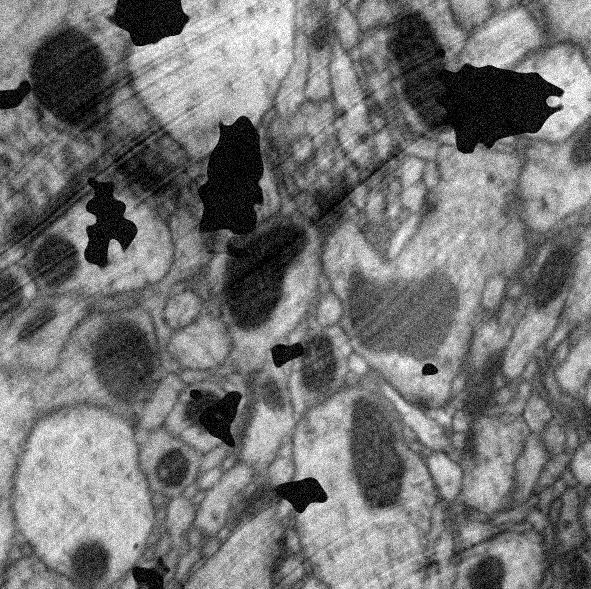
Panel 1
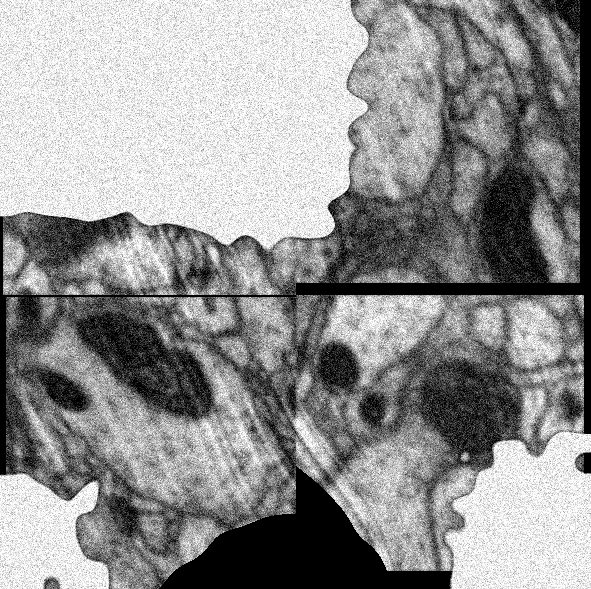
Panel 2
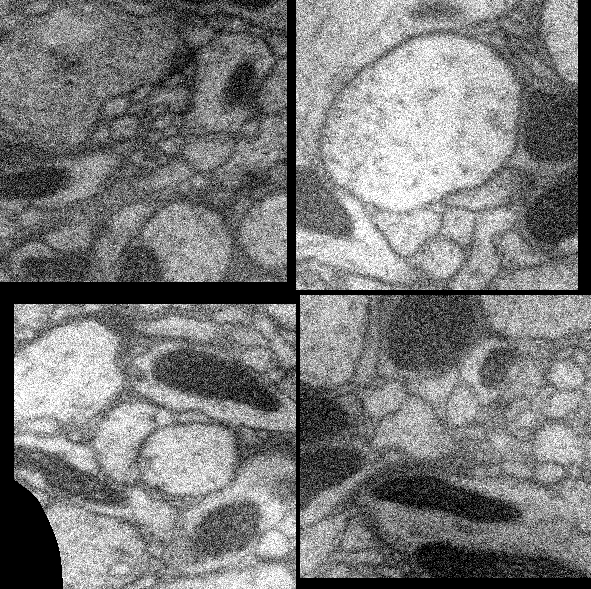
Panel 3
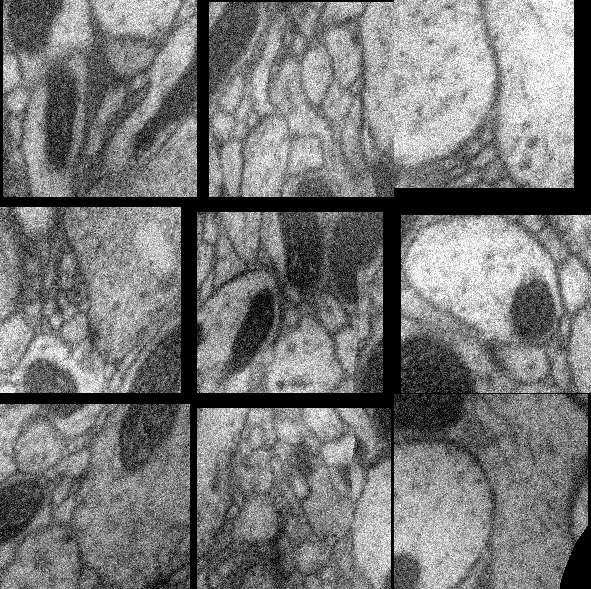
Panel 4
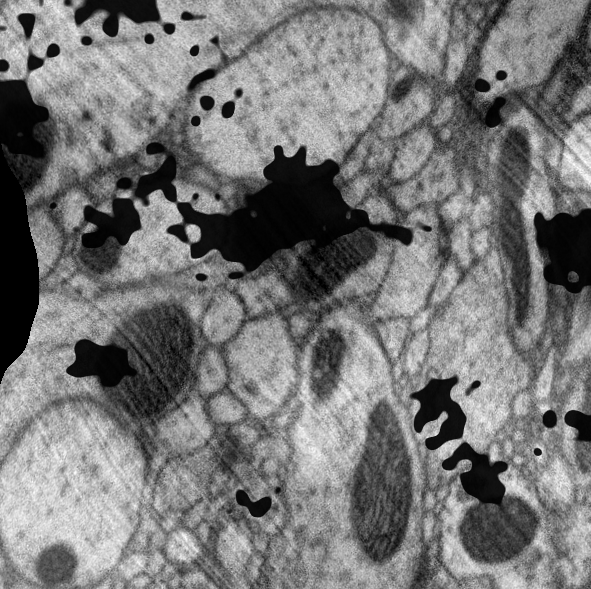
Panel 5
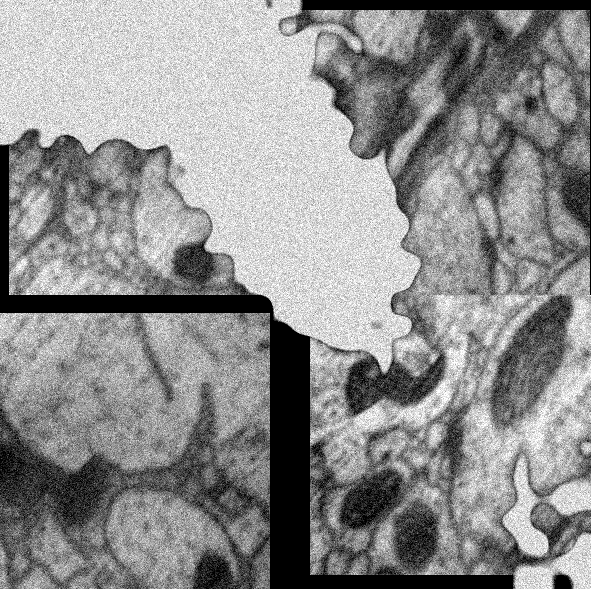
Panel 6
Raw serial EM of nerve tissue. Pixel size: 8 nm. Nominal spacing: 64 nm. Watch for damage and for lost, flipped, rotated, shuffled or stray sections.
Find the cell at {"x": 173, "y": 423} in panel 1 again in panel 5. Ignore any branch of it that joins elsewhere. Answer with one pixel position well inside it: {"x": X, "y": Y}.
{"x": 225, "y": 408}

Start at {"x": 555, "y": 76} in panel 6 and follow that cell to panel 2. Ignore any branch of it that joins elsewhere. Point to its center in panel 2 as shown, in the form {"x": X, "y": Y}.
{"x": 479, "y": 53}

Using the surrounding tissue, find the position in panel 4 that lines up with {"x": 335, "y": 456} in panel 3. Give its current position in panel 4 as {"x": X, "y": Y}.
{"x": 313, "y": 282}

